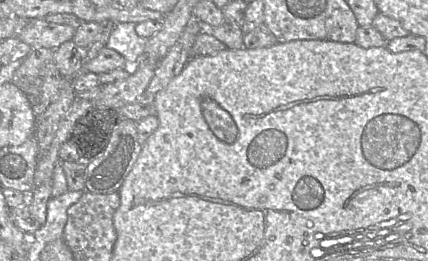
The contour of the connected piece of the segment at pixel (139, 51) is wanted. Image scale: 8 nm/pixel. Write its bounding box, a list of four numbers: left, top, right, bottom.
[105,23,147,66]

